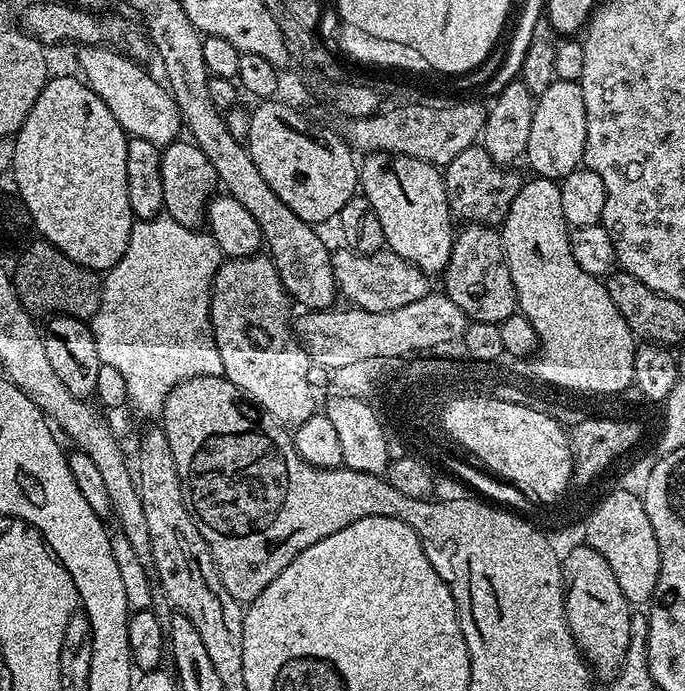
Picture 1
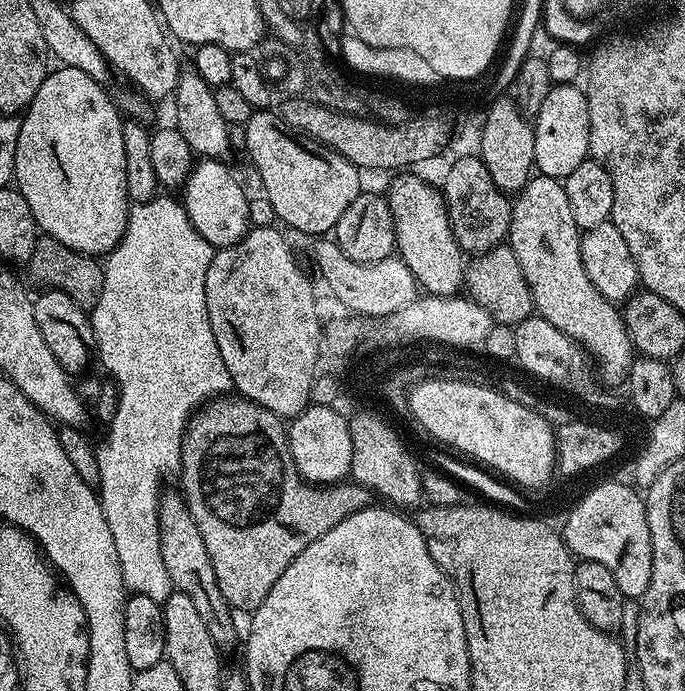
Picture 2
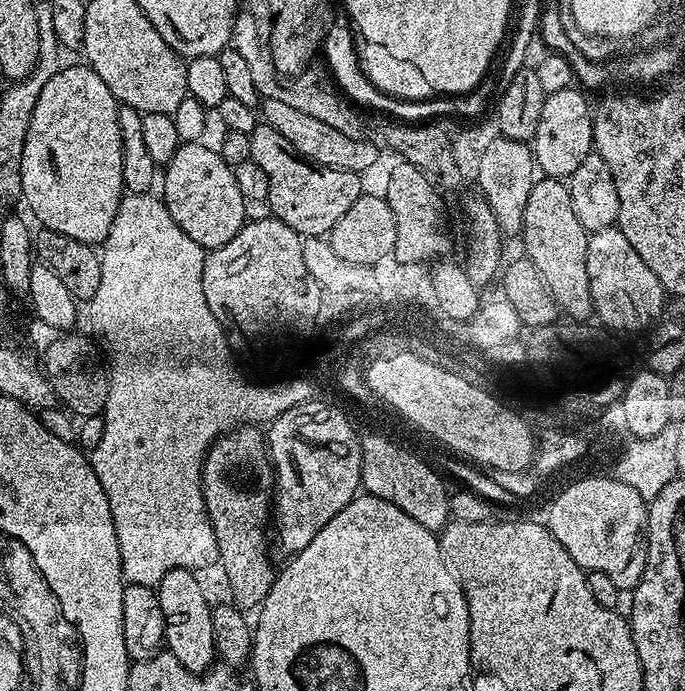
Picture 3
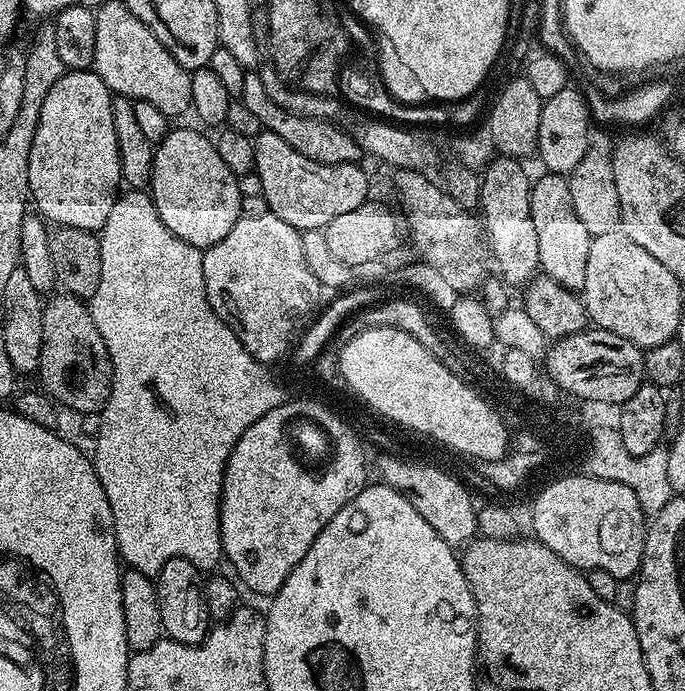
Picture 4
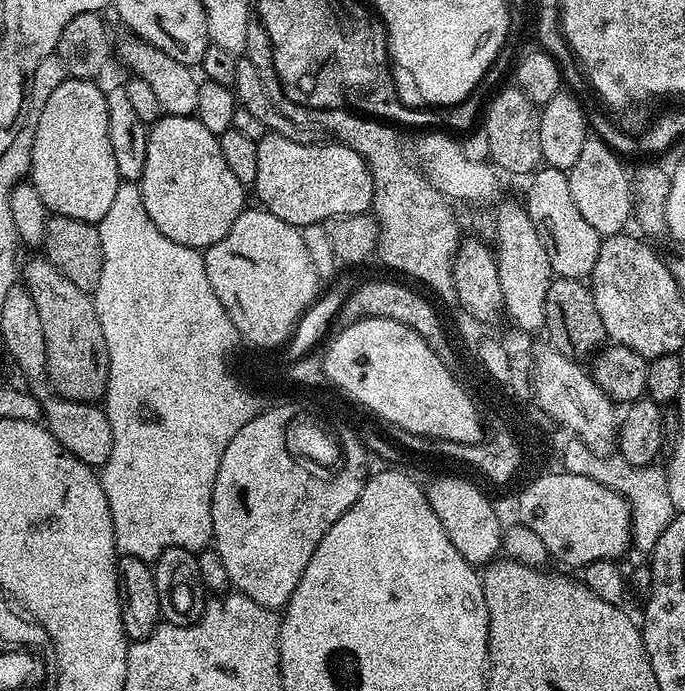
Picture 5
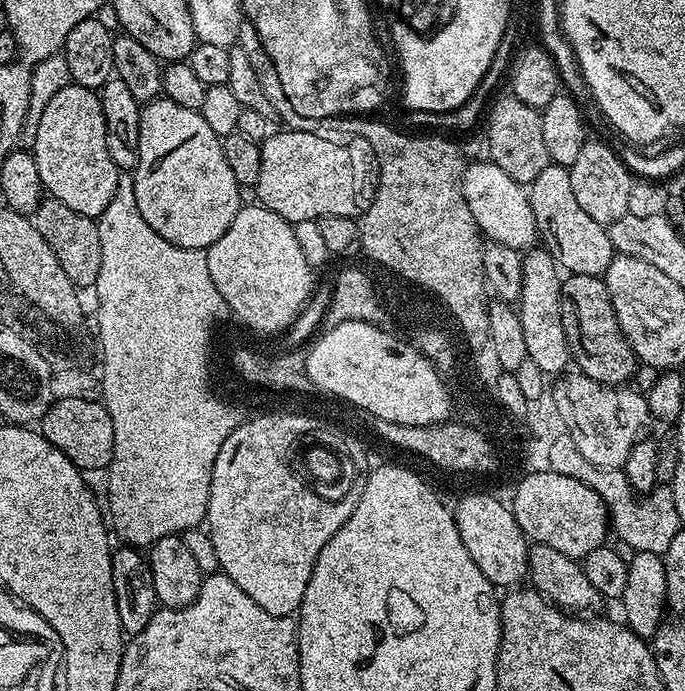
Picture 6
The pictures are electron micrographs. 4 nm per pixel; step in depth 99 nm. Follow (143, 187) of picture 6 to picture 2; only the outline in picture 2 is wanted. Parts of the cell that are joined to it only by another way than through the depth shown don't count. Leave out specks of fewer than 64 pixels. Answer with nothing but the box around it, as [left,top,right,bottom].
[182,158,250,250]

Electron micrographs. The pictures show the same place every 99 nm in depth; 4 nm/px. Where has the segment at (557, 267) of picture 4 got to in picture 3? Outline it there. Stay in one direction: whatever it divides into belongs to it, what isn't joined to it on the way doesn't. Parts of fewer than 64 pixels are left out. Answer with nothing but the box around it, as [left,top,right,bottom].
[519,178,593,322]

